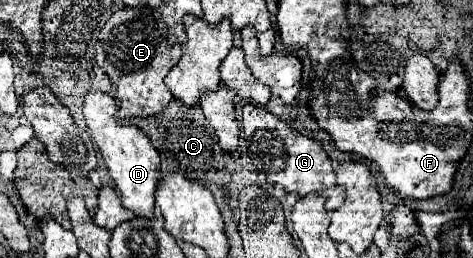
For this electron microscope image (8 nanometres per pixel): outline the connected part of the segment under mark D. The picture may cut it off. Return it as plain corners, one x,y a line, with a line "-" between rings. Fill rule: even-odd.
93,91
85,97
85,121
89,129
93,131
93,139
101,149
101,155
107,163
109,175
117,185
117,191
121,195
121,205
129,211
133,211
137,217
155,217
155,191
161,181
161,159
147,135
133,125
123,125
115,117
115,99
109,93

